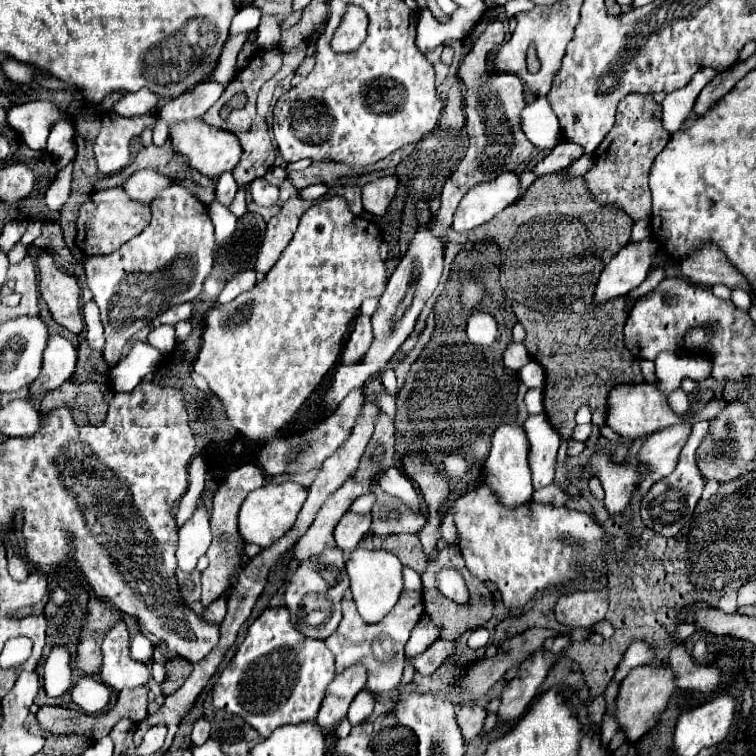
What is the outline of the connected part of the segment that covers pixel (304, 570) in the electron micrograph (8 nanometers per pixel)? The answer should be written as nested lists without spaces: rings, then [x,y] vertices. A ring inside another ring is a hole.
[[[340,548],[324,550],[322,554],[310,558],[308,562],[298,564],[286,588],[286,606],[290,610],[292,624],[310,638],[318,640],[328,638],[336,630],[342,618],[340,600],[346,588],[348,588],[348,576],[344,570],[344,554]]]

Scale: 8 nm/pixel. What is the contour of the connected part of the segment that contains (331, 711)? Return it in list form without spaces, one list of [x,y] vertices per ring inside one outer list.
[[[362,666],[344,670],[330,682],[316,718],[316,724],[324,732],[330,732],[334,724],[338,726],[346,718],[348,706],[354,700],[354,696],[364,688],[364,682],[366,682],[366,670]]]

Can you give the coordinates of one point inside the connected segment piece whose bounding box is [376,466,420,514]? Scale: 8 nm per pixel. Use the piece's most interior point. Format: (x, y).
(392, 481)

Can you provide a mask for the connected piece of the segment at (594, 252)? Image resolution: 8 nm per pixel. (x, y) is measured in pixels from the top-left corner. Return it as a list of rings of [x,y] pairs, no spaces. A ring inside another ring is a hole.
[[[556,172],[544,174],[534,180],[534,184],[504,212],[496,214],[492,222],[478,226],[470,232],[454,232],[448,228],[450,242],[482,242],[496,240],[502,248],[502,264],[500,264],[500,284],[510,300],[518,320],[526,330],[524,346],[528,354],[542,364],[546,372],[544,382],[544,412],[550,424],[558,430],[558,434],[566,440],[572,436],[572,428],[576,426],[574,416],[580,406],[588,404],[592,412],[592,423],[604,426],[606,420],[606,392],[614,384],[622,382],[644,382],[638,362],[622,362],[622,328],[626,322],[624,312],[624,296],[610,300],[598,308],[592,308],[592,294],[604,266],[616,256],[616,252],[628,244],[630,240],[632,220],[620,206],[596,206],[590,198],[588,188],[582,178],[574,178],[564,182]]]

